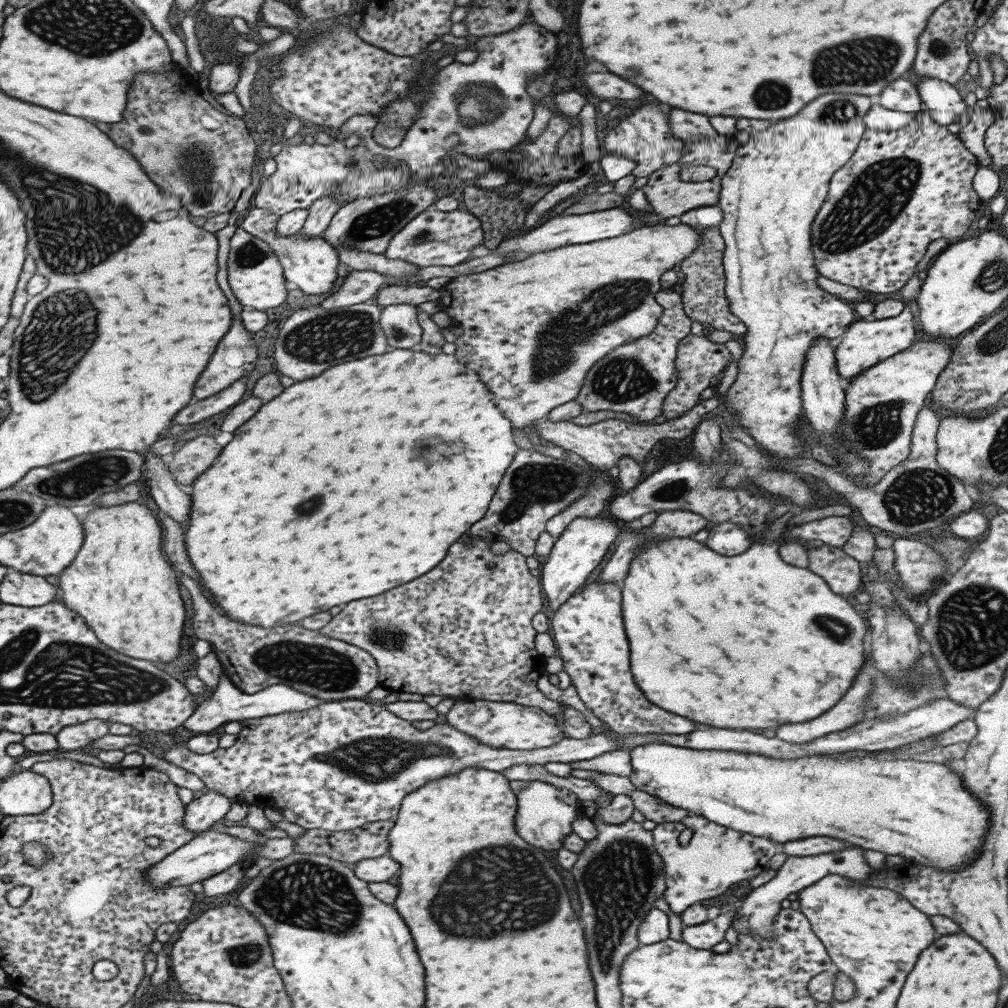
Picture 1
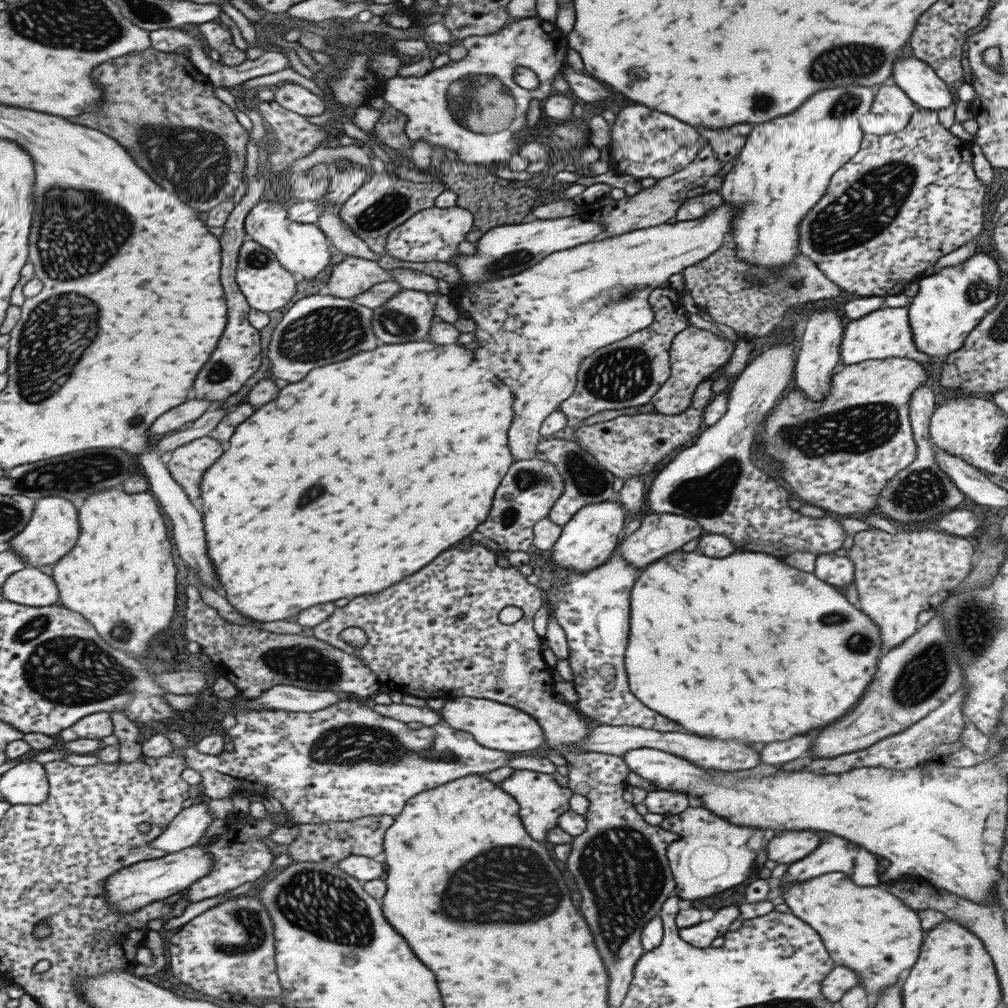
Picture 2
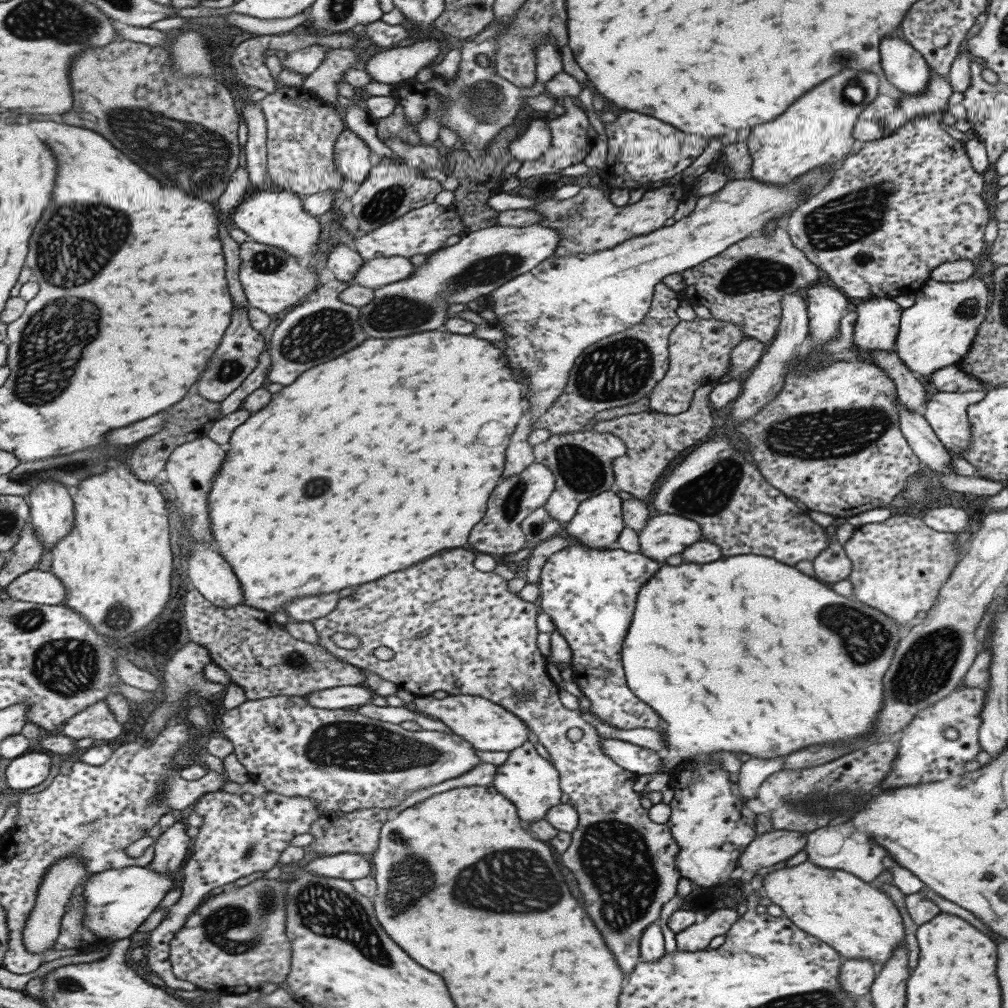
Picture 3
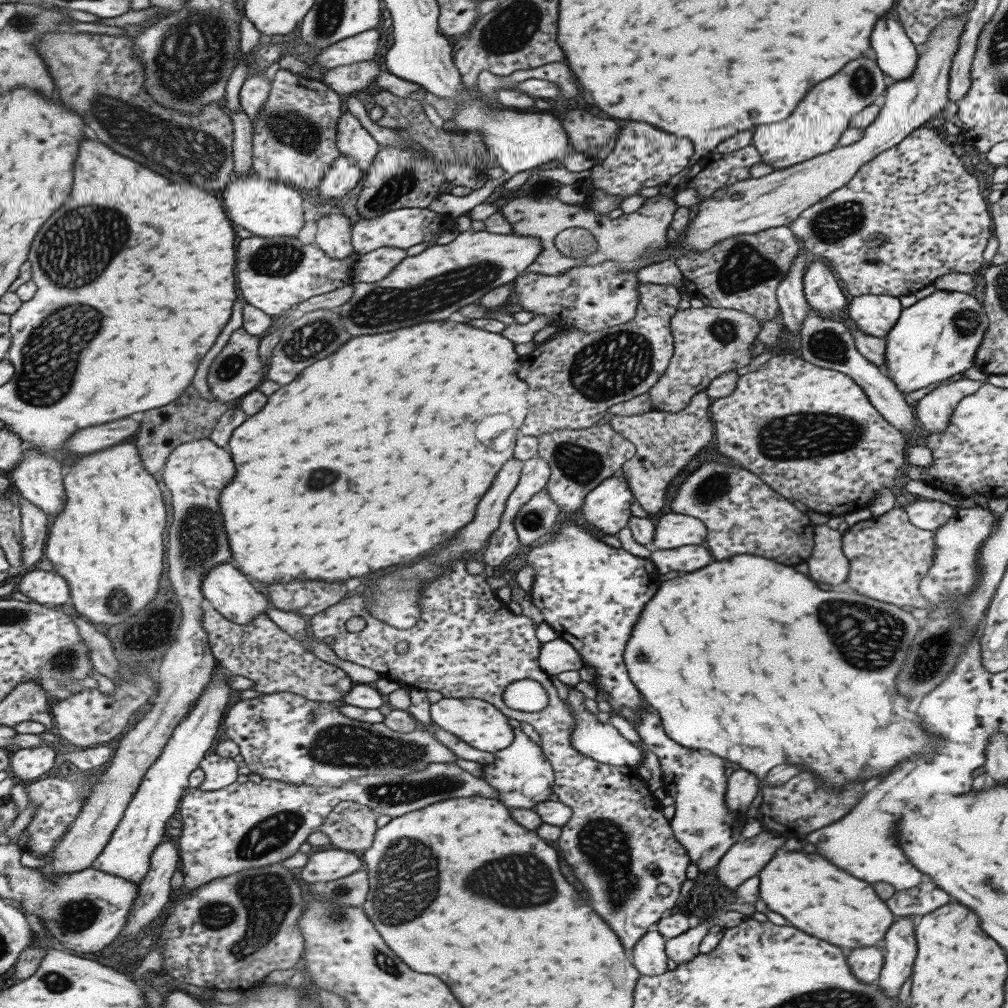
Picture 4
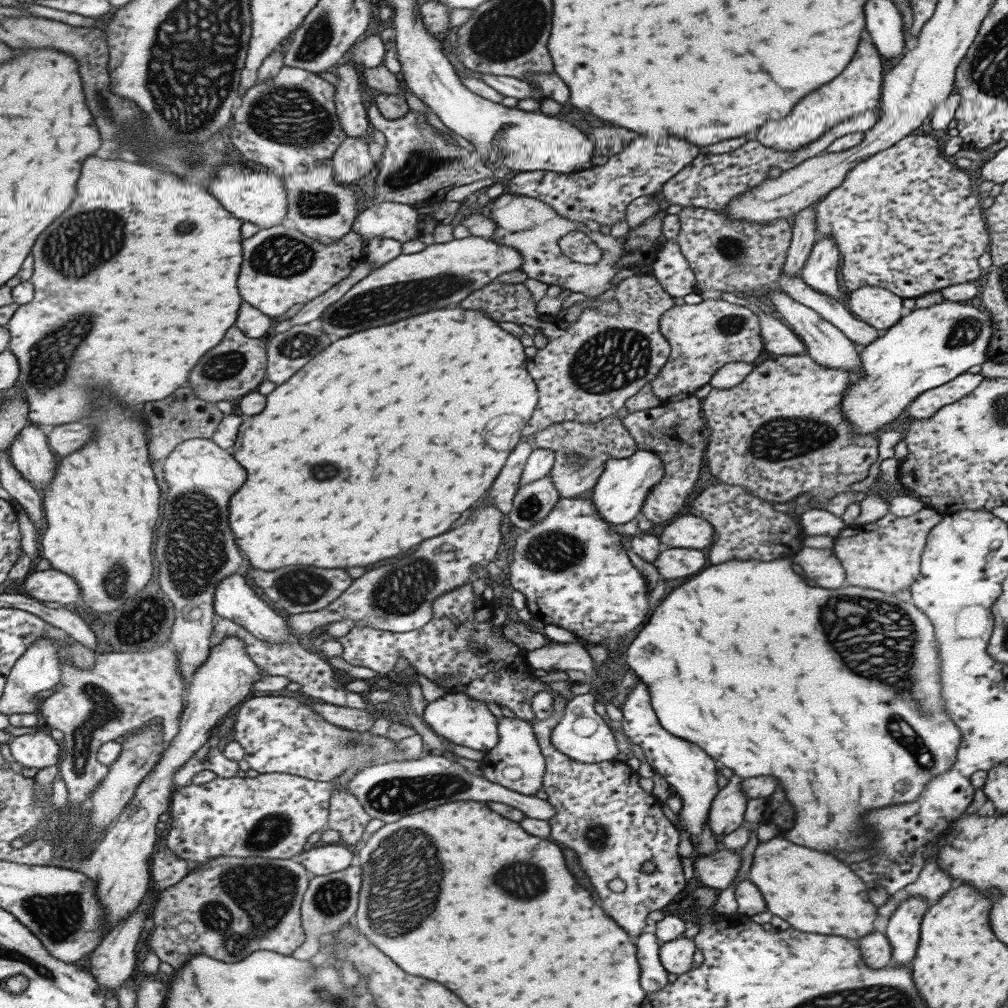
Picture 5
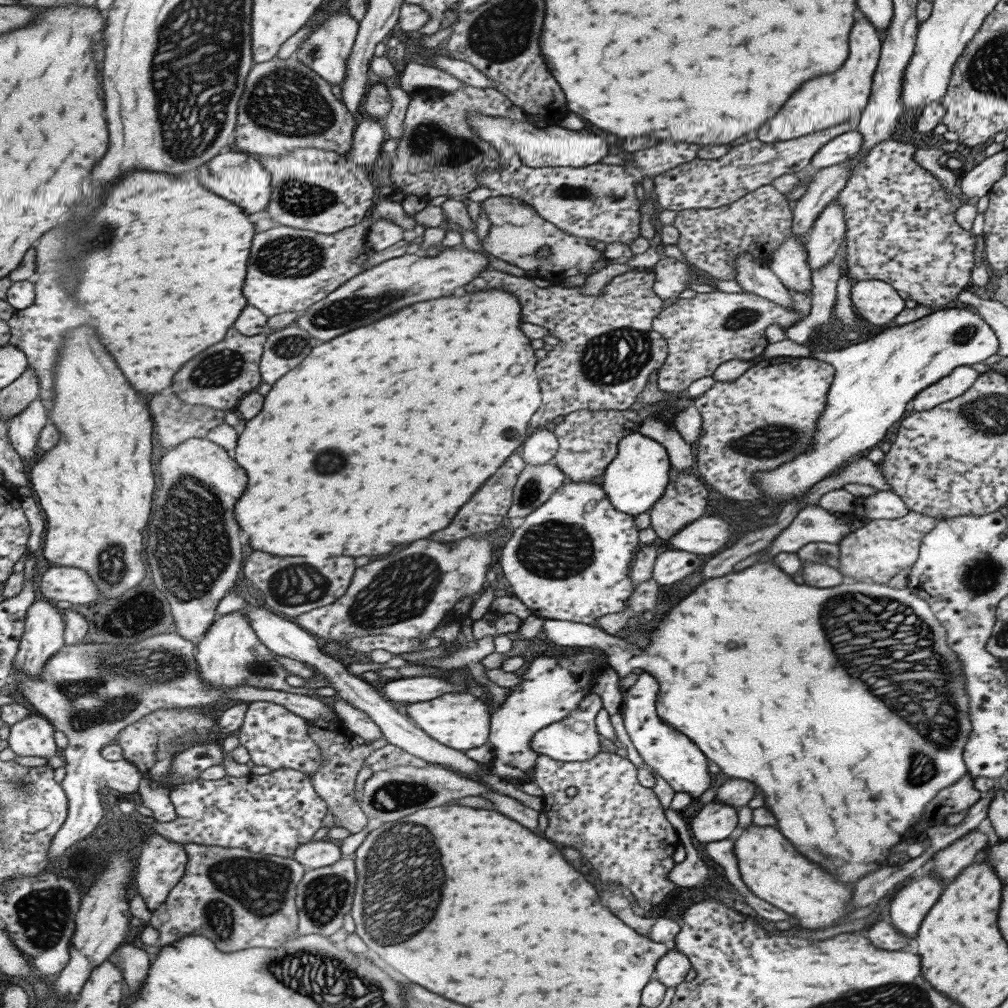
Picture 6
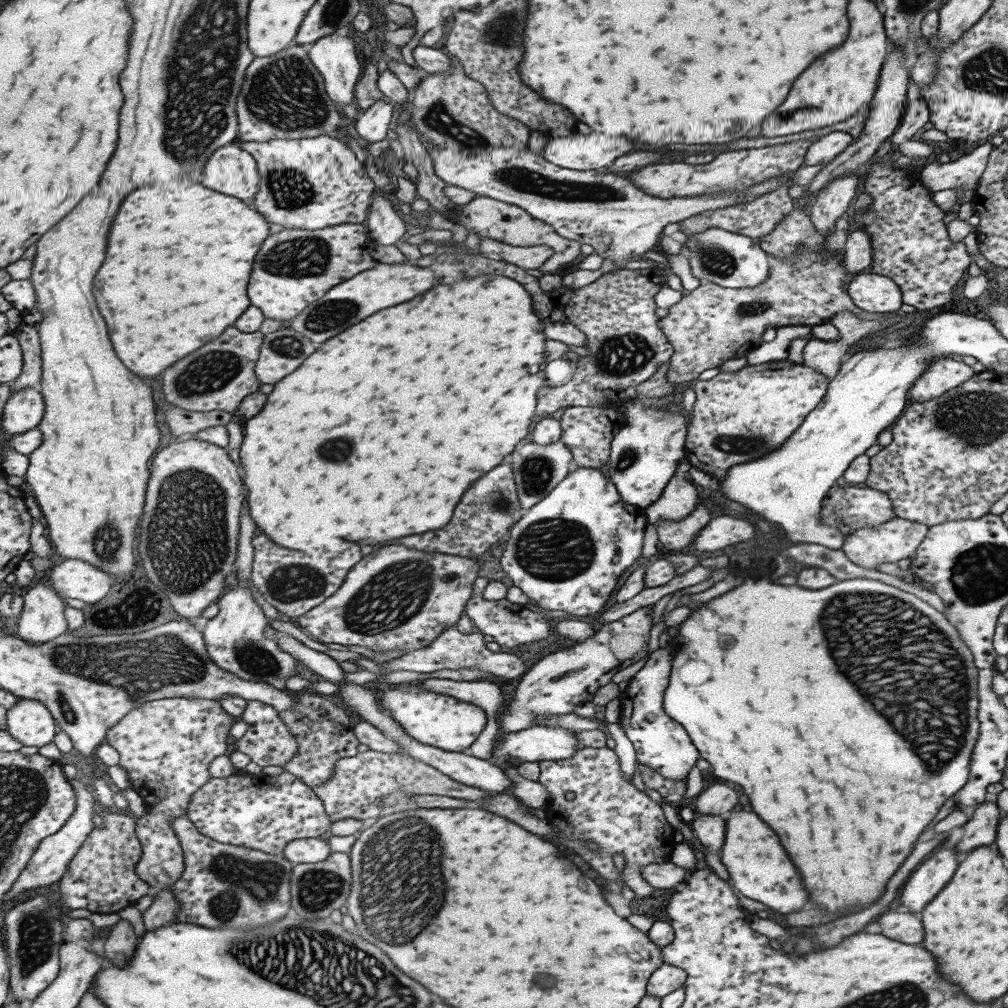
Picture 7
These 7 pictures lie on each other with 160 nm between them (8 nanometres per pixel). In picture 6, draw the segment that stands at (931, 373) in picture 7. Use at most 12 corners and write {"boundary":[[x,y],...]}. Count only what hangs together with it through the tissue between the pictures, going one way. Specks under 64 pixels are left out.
{"boundary":[[970,366],[920,390],[911,410],[926,411],[963,394],[978,373]]}

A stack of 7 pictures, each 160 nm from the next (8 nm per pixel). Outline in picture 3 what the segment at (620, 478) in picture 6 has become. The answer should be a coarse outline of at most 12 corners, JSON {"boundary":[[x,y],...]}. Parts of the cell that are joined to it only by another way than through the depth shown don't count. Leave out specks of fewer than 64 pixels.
{"boundary":[[610,489],[578,505],[566,531],[573,544],[609,549],[623,528]]}

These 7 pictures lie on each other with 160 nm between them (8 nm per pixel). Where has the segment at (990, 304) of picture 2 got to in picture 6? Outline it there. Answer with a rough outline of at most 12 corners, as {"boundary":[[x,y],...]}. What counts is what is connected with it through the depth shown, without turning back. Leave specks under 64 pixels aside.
{"boundary":[[948,305],[821,358],[813,444],[752,482],[785,505],[880,444],[907,402],[998,349]]}

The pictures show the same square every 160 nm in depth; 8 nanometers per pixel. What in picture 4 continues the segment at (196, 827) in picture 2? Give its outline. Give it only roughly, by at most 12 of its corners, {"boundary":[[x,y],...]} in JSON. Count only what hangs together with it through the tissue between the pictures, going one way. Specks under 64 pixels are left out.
{"boundary":[[170,839],[152,851],[138,883],[127,924],[126,947],[170,902],[171,875],[179,867]]}

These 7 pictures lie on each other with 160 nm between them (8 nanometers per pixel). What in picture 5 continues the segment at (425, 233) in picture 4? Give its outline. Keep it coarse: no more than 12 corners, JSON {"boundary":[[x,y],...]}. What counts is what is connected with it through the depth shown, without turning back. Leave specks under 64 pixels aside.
{"boundary":[[416,207],[363,208],[350,232],[407,242],[419,236]]}

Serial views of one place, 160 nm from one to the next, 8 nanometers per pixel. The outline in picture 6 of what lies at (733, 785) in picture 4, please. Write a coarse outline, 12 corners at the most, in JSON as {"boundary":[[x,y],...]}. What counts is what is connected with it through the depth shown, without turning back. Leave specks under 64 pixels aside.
{"boundary":[[718,800],[700,806],[687,828],[717,842],[737,826],[737,809]]}

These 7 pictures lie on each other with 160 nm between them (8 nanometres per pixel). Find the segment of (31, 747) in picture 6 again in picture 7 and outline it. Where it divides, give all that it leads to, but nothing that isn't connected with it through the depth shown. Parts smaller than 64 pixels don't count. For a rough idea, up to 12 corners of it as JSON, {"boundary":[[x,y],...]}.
{"boundary":[[18,697],[6,731],[22,746],[45,746],[57,726],[46,705]]}

